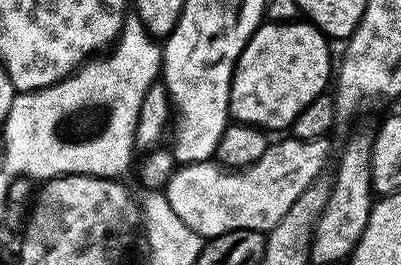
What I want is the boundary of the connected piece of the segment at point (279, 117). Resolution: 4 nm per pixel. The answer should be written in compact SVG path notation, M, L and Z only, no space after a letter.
M309 21L263 22L244 45L238 64L234 66L230 86L230 119L246 123L249 127L261 127L270 133L280 130L281 127L289 128L300 113L300 109L304 109L304 105L308 105L316 96L323 94L331 82L332 63L330 67L329 45L331 46L327 36Z

